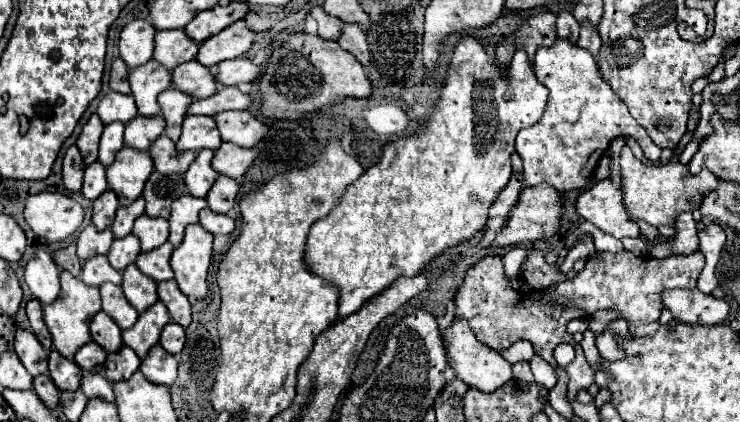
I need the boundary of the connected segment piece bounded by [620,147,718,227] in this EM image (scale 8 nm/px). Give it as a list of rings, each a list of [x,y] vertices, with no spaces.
[[[630,147],[622,149],[620,167],[622,167],[624,203],[626,203],[628,215],[632,219],[644,219],[654,227],[674,225],[680,213],[698,209],[702,199],[718,187],[718,177],[712,175],[712,171],[708,169],[700,171],[698,175],[690,175],[688,167],[682,163],[666,163],[666,165],[642,163],[634,157]]]

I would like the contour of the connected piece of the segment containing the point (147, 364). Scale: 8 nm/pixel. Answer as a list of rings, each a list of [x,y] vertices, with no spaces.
[[[156,345],[152,347],[152,351],[148,351],[146,359],[140,365],[140,371],[148,381],[170,387],[176,381],[176,367],[178,367],[176,357],[164,351],[160,345]]]

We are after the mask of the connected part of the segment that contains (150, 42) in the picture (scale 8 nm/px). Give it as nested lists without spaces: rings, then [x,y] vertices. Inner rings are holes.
[[[146,19],[130,21],[120,33],[120,57],[128,67],[144,65],[152,59],[154,53],[154,35],[156,27],[152,27]]]

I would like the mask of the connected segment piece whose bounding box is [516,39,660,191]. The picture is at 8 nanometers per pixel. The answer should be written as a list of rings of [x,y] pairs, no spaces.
[[[556,39],[552,47],[540,47],[534,59],[536,79],[548,87],[548,105],[542,119],[522,129],[516,137],[516,153],[524,161],[524,181],[538,185],[542,181],[554,185],[558,191],[582,189],[592,179],[598,161],[608,151],[610,141],[628,135],[638,141],[646,159],[658,161],[660,147],[652,143],[644,127],[630,115],[622,99],[602,79],[594,57],[566,39]]]

